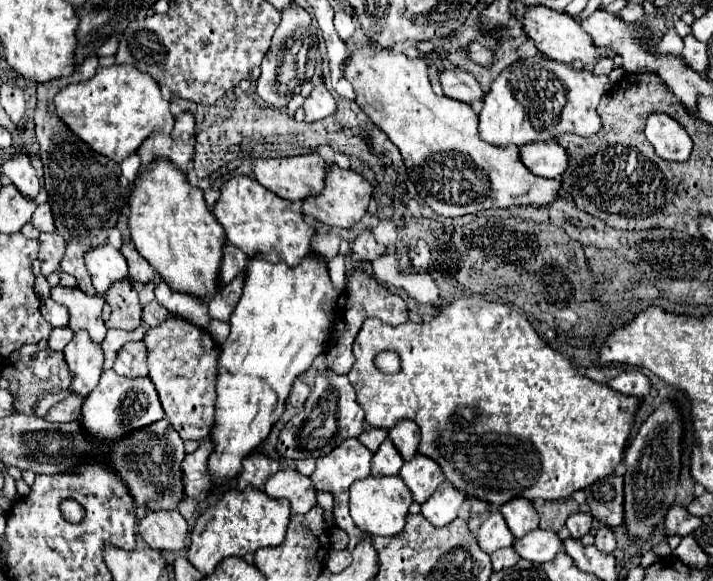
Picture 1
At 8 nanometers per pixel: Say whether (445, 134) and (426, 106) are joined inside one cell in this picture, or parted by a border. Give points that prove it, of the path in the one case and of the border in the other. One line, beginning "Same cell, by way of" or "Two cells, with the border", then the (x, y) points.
Same cell, by way of (428, 124)

